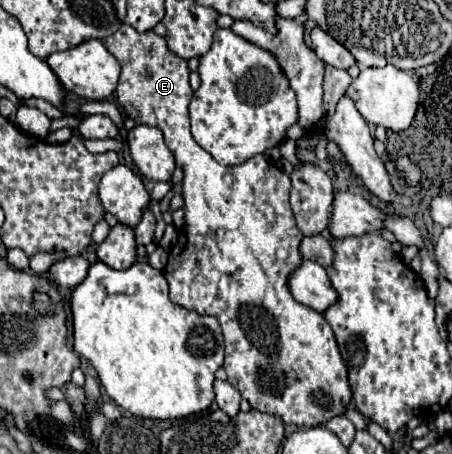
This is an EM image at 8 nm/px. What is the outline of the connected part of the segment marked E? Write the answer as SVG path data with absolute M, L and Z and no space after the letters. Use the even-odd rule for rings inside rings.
M122 24L116 34L104 40L104 46L122 66L116 88L118 106L136 124L160 128L166 146L176 158L176 166L184 172L184 228L180 230L174 258L168 260L164 268L170 300L182 308L218 318L226 342L224 370L228 382L240 390L242 398L246 398L254 410L280 416L284 424L296 426L322 426L334 416L344 416L352 402L352 386L348 384L348 370L338 352L334 332L320 312L296 302L286 286L288 274L302 262L298 244L304 236L294 222L288 202L288 174L278 166L274 168L262 154L238 166L220 166L194 142L188 116L188 104L192 100L192 88L188 84L190 70L184 58L178 58L168 50L162 36L152 30L140 34L130 24Z

